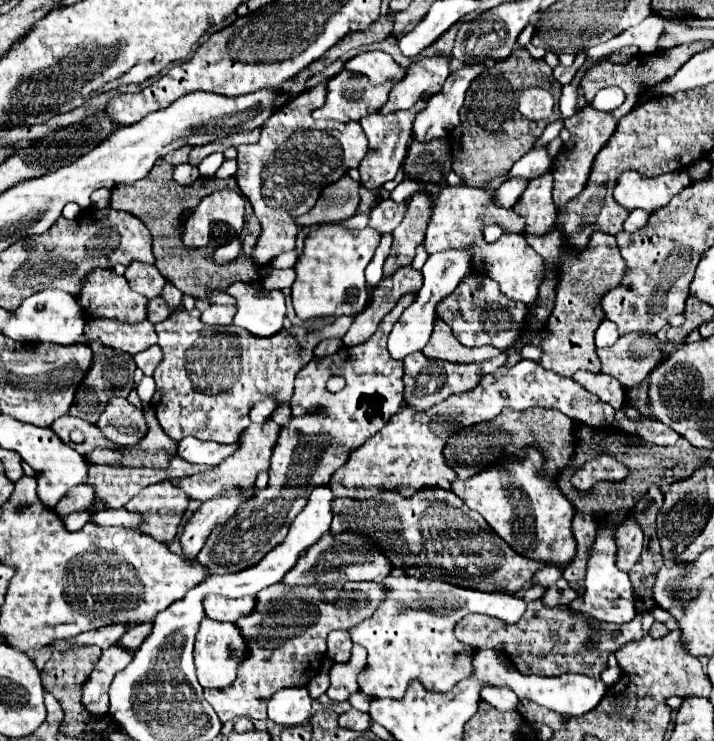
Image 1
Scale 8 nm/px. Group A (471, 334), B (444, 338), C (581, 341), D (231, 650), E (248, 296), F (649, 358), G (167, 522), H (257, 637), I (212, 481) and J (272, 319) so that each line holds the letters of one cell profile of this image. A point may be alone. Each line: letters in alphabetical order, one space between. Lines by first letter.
A
B
C
D
E J
F
G
H
I

